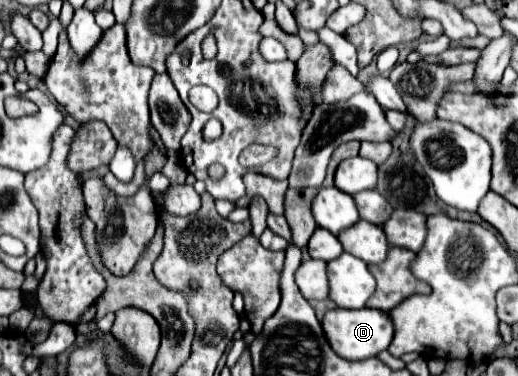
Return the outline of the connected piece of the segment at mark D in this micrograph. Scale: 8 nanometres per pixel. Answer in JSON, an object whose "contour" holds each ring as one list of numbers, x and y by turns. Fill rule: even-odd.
{"contour":[[334,308,328,310,322,320,322,330,332,346,332,350,342,356,344,360,364,360,370,356,376,356,378,352,386,350,390,346,390,340,394,336,392,322,386,312,362,308,362,310,346,310,346,308]]}

